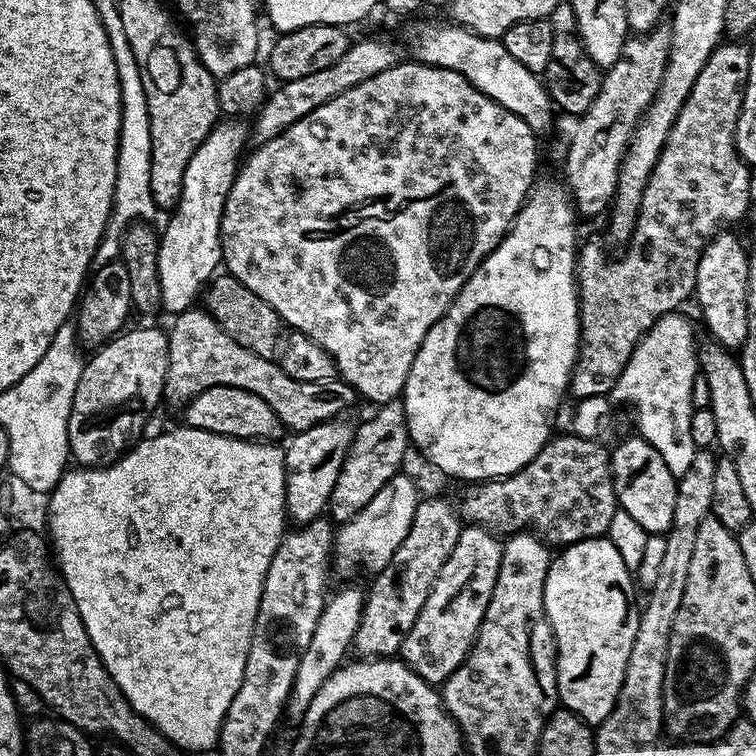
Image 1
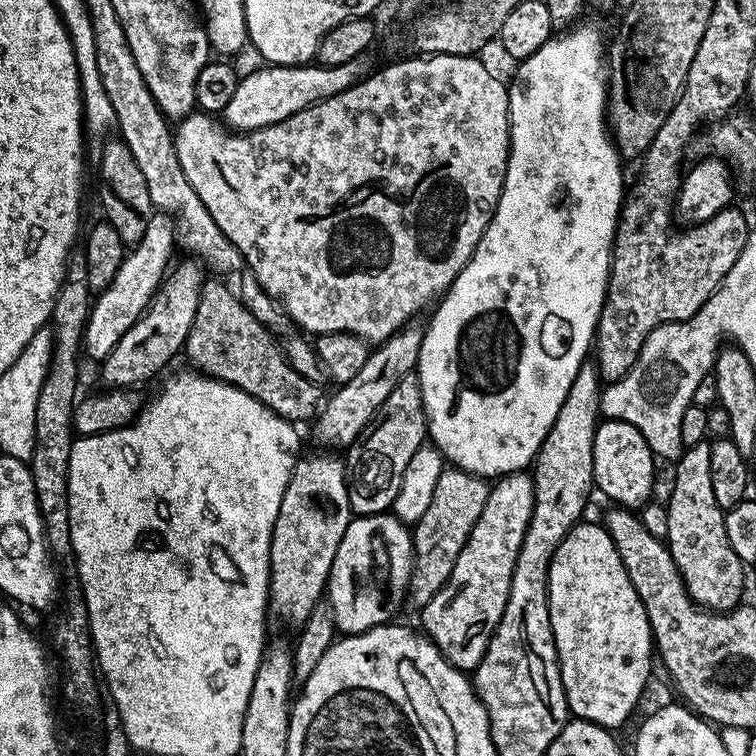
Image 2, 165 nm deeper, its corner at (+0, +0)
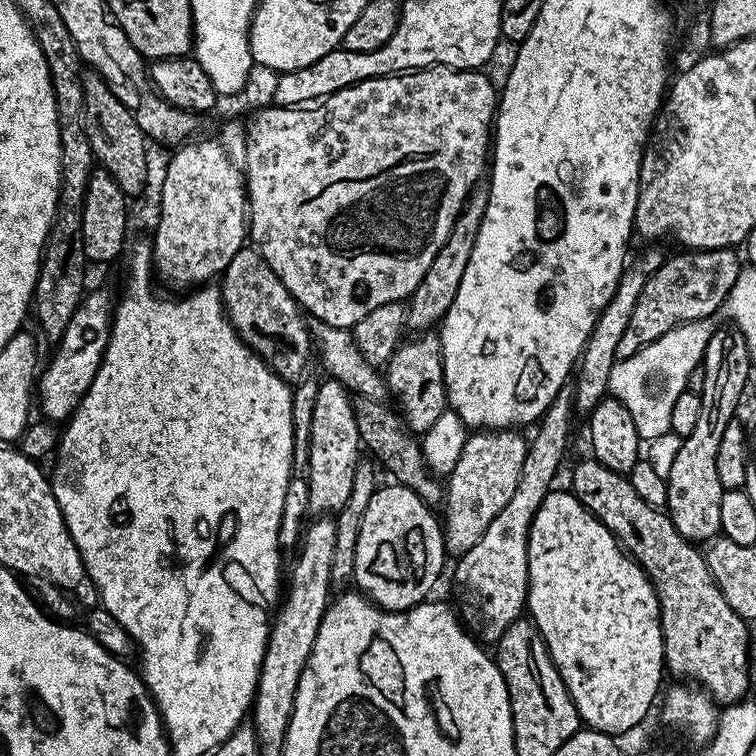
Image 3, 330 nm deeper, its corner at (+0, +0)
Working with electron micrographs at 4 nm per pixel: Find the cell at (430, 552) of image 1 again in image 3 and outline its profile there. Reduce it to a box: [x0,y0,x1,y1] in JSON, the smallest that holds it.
[442,430,529,557]

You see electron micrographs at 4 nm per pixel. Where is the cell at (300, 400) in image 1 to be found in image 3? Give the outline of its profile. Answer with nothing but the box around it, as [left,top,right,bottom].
[219,246,310,381]

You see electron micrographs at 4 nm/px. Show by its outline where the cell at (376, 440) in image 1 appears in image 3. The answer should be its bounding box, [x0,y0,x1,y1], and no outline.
[383,330,448,434]

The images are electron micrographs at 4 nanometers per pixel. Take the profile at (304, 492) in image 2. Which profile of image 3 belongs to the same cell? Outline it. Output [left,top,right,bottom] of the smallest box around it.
[306,379,362,514]

